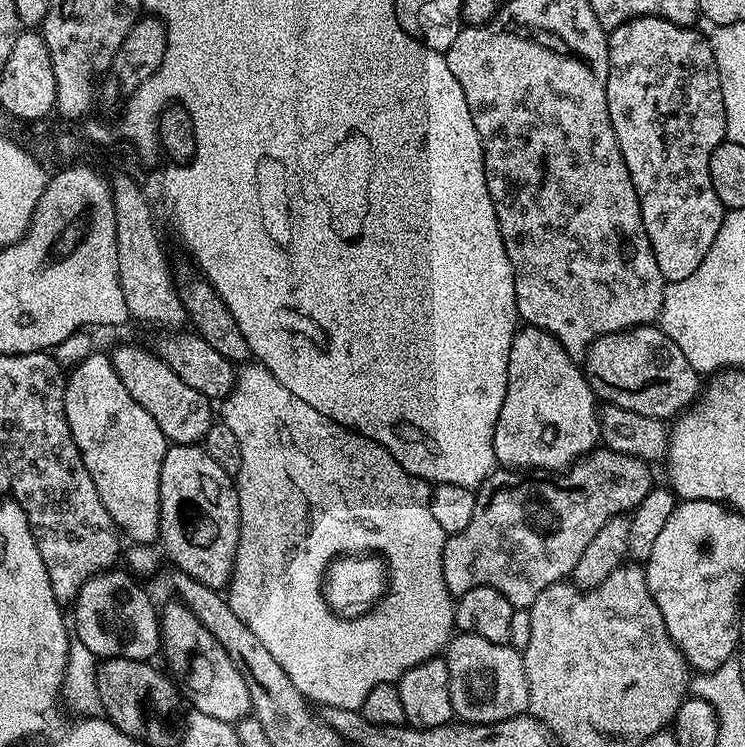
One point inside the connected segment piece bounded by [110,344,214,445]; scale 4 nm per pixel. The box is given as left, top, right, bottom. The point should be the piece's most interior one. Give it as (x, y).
(184, 415)

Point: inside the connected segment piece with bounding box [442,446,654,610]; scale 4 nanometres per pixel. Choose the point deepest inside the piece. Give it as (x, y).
(525, 535)

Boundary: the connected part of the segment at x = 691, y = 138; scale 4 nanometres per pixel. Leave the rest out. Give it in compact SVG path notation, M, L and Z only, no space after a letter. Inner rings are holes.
M639 16L633 20L627 20L622 26L611 29L608 32L608 77L606 78L606 102L610 110L610 122L614 126L614 134L618 138L618 146L622 150L622 158L626 162L626 170L630 170L630 178L634 182L634 190L638 194L642 222L646 226L646 234L650 238L650 246L654 250L654 258L658 262L658 270L662 270L665 281L671 282L690 278L698 266L702 266L702 258L714 246L714 238L718 238L718 230L724 221L726 211L724 204L718 198L718 194L712 185L710 178L710 158L712 152L720 144L725 143L726 114L724 109L726 101L724 91L720 85L720 71L714 62L714 50L711 39L704 36L692 26L675 24L669 20L663 20L657 16Z

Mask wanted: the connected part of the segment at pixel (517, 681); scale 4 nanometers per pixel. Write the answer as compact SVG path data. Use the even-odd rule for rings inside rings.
M453 635L446 659L450 670L450 702L457 721L493 724L528 712L528 683L524 657L511 644L486 642L477 636Z

